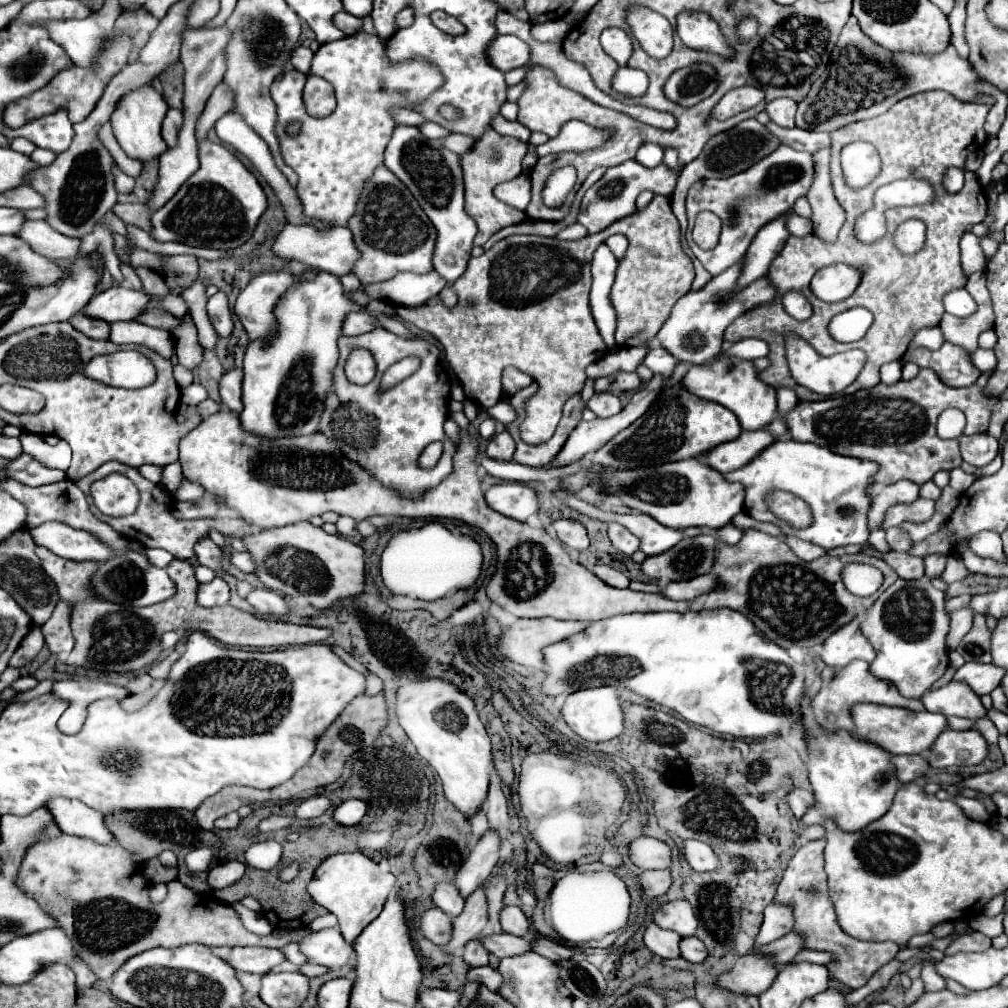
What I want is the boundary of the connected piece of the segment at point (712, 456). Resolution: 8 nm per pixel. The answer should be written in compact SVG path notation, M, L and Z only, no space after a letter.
M769 430L741 432L737 440L731 440L713 448L707 456L703 456L703 462L721 474L727 474L749 464L753 458L757 458L757 454L761 454L765 448L769 448L777 440L779 438L771 434Z

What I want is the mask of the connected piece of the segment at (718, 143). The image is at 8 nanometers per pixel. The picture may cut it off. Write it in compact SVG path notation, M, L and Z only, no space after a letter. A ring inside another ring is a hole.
M743 120L741 124L737 124L735 128L723 132L723 134L715 134L707 144L705 144L705 150L689 164L689 166L683 166L681 174L679 174L679 180L677 180L677 188L671 196L671 208L673 214L677 216L680 225L681 233L681 245L684 252L692 259L695 272L695 282L691 286L691 290L699 290L701 286L705 286L713 276L701 266L701 262L692 254L688 243L685 239L685 232L687 230L687 215L685 201L689 191L689 186L697 180L703 180L703 178L727 178L727 176L733 176L737 172L743 172L747 170L749 166L753 166L757 160L769 156L775 148L779 146L779 140L773 138L765 128L763 124L759 124L757 120Z

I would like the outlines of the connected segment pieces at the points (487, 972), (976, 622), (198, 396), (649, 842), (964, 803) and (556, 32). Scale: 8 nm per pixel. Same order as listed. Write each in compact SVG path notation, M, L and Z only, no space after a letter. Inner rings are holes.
M481 966L481 968L469 970L467 980L475 980L475 982L487 986L493 992L497 992L501 988L501 972L495 970L495 968L491 968L491 966Z
M977 614L973 616L973 626L961 640L957 652L967 660L967 662L991 662L991 652L989 652L989 638L991 632L985 624L985 616Z
M193 382L191 386L187 386L187 388L181 390L181 402L183 402L183 404L197 406L197 404L203 402L205 398L207 398L207 390L205 390L199 382Z
M639 836L629 844L629 858L641 870L659 870L659 868L669 868L671 850L663 840Z
M953 798L963 810L965 810L965 814L969 814L969 818L973 818L973 820L979 820L979 822L985 822L985 820L989 820L989 814L987 814L987 810L983 808L983 804L981 802L977 802L977 800L967 800L967 798Z
M553 20L553 22L543 22L543 24L533 24L531 26L531 36L537 42L563 42L563 38L569 32L569 24L563 20Z

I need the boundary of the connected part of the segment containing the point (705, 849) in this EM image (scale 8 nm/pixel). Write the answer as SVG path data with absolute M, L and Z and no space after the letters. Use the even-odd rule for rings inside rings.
M685 840L683 842L683 856L685 856L687 864L697 872L715 870L719 864L711 846L707 846L705 842L699 842L699 840Z

